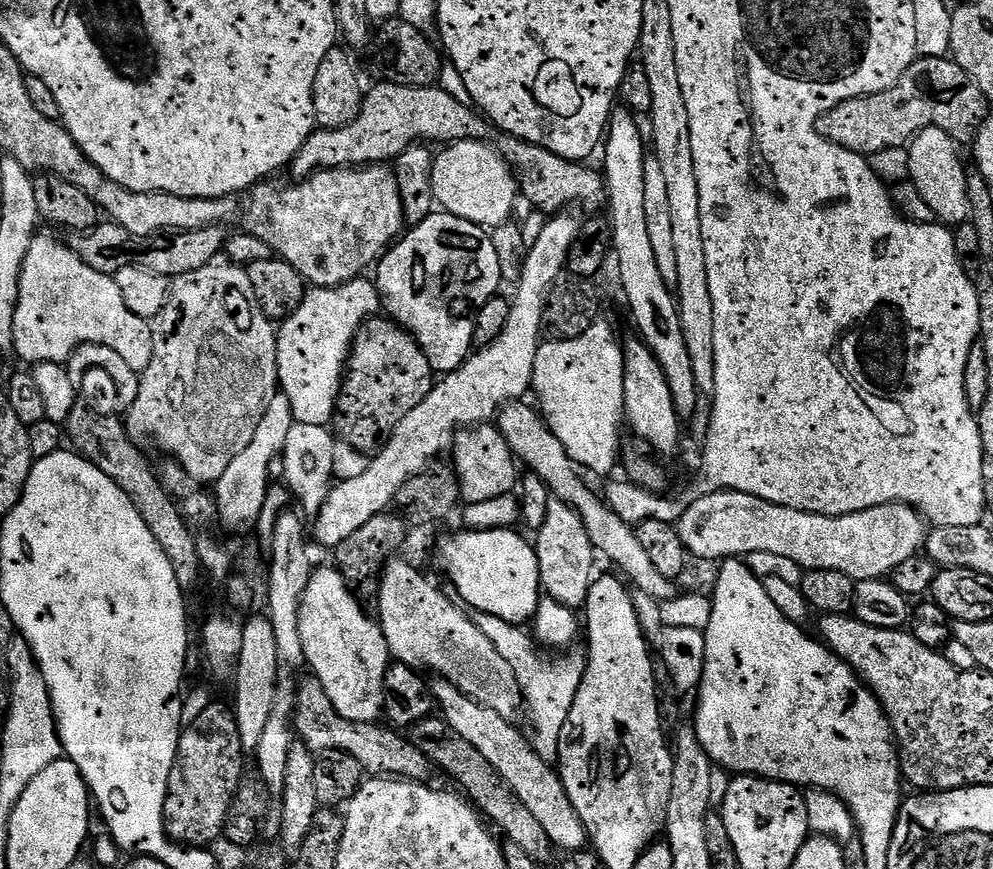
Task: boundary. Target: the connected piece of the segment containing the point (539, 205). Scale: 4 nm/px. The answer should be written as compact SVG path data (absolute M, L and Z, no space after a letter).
M379 82L372 89L367 89L366 95L360 101L360 112L354 118L354 122L350 122L346 126L341 128L322 128L312 133L312 137L306 141L302 146L302 150L298 150L298 154L293 158L290 165L290 172L293 172L293 177L296 178L307 178L312 175L313 172L321 171L325 168L354 168L357 166L371 166L374 164L384 164L385 162L395 161L397 156L401 156L404 151L412 144L419 144L421 142L431 142L436 146L447 146L449 144L456 144L459 140L483 140L485 142L491 141L494 145L497 152L499 152L500 157L504 159L505 162L509 164L510 167L514 170L514 175L518 181L518 192L521 197L524 196L537 208L540 212L548 212L547 214L560 214L565 210L571 209L568 208L571 204L581 204L586 211L592 212L595 208L603 209L605 207L607 198L608 198L608 189L604 182L604 177L599 171L596 172L592 168L587 168L589 165L584 162L577 162L574 160L567 160L566 158L558 158L558 154L554 154L550 150L545 148L540 148L537 144L525 144L518 139L516 136L508 136L505 132L500 131L499 128L493 126L472 104L463 104L458 102L458 98L450 98L450 94L446 94L446 90L439 86L433 86L430 88L415 88L414 86L398 86L397 84L390 84L387 82Z

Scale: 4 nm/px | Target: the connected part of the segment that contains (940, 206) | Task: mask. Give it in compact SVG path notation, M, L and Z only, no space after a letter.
M927 128L922 130L907 145L910 154L908 180L922 194L926 206L930 206L933 217L945 226L959 226L969 223L970 198L966 194L969 169L960 161L961 145L956 143L946 130Z

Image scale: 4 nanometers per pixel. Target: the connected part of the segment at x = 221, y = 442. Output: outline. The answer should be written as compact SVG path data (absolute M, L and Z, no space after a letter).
M213 262L207 264L202 270L194 270L190 274L182 274L171 281L168 289L168 300L164 308L156 315L156 319L151 321L152 326L152 357L150 366L146 366L144 372L139 373L140 385L138 386L138 398L128 408L126 413L126 427L128 435L137 442L153 440L162 451L168 456L173 456L180 463L180 468L196 484L215 485L222 474L226 474L226 466L254 442L254 434L258 431L258 426L262 422L262 417L266 415L266 410L270 406L271 400L278 395L278 358L276 357L276 333L273 321L266 318L266 314L258 306L254 298L254 290L250 290L250 278L243 267L231 262Z

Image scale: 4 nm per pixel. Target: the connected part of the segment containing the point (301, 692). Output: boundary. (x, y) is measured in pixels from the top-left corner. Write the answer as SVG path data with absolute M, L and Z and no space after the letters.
M307 678L308 680L300 680L296 690L296 707L294 709L294 732L299 739L313 754L319 754L326 750L342 750L342 754L350 754L350 758L358 761L358 766L362 766L365 773L372 778L395 778L398 780L414 780L417 782L427 781L428 775L434 772L432 760L426 754L422 754L422 750L418 746L414 746L407 737L401 733L396 734L395 729L372 723L352 722L350 719L343 718L334 710L333 703L329 700L325 688L317 680L317 678Z

